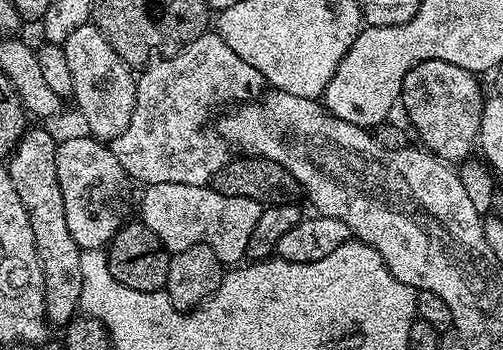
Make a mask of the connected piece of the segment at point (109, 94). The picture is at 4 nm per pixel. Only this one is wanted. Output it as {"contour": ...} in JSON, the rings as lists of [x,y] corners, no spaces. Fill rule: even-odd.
{"contour":[[[95,23],[78,27],[63,44],[66,60],[70,66],[73,80],[71,100],[76,101],[84,121],[88,124],[87,132],[91,136],[111,143],[126,127],[136,106],[136,77],[127,63],[110,47],[106,35]]]}

